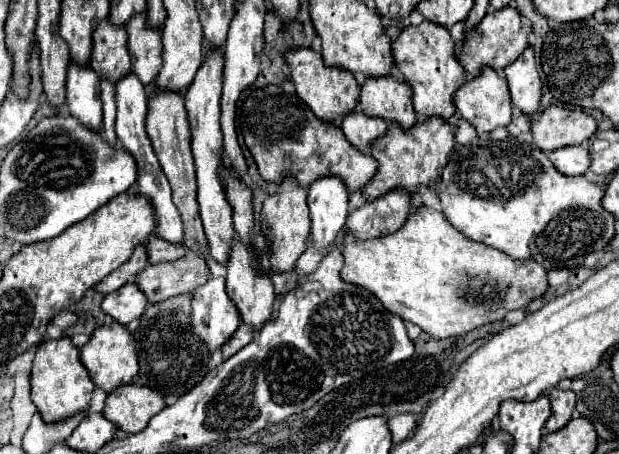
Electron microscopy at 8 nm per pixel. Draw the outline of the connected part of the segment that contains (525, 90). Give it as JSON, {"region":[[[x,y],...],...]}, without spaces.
{"region":[[[528,47],[514,63],[504,69],[504,73],[510,85],[512,103],[520,109],[520,113],[534,115],[542,101],[542,81],[536,71],[534,51]]]}

